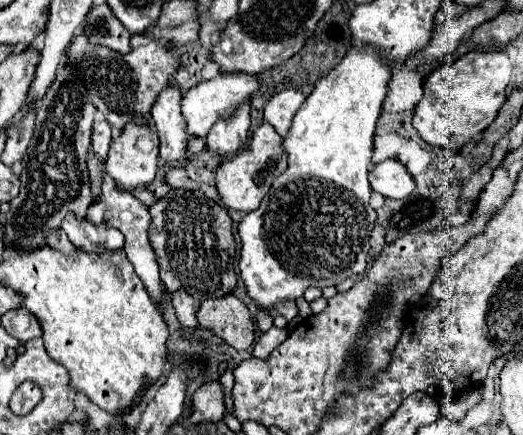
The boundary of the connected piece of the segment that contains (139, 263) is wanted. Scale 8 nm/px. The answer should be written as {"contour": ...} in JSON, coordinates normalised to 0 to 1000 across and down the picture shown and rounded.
{"contour":[[[203,393],[197,407],[197,421],[193,425],[193,453],[189,467],[178,467],[166,485],[166,508],[174,508],[178,517],[208,517],[208,522],[220,522],[228,526],[235,540],[239,540],[239,582],[243,582],[243,595],[250,600],[250,609],[258,614],[258,628],[266,632],[266,641],[273,646],[277,655],[277,669],[281,678],[293,687],[296,701],[315,701],[315,674],[312,674],[312,651],[304,641],[304,605],[300,605],[300,586],[296,586],[296,572],[285,554],[285,517],[289,517],[289,494],[281,485],[281,476],[273,476],[273,467],[266,467],[266,460],[250,444],[239,439],[228,439],[220,418]]]}

